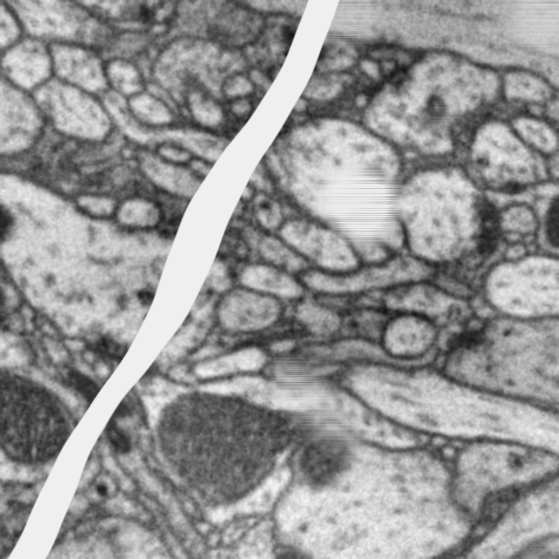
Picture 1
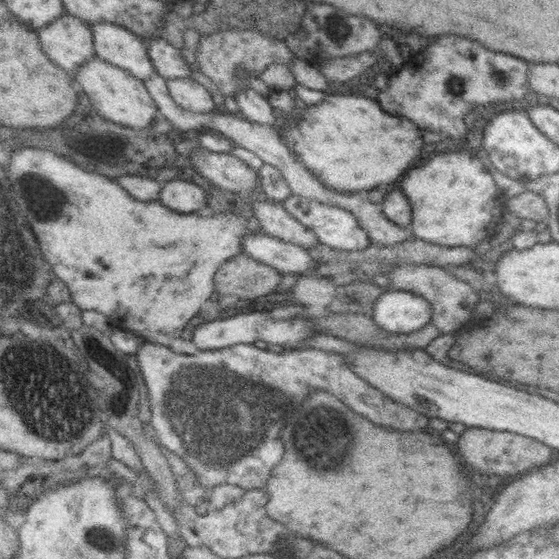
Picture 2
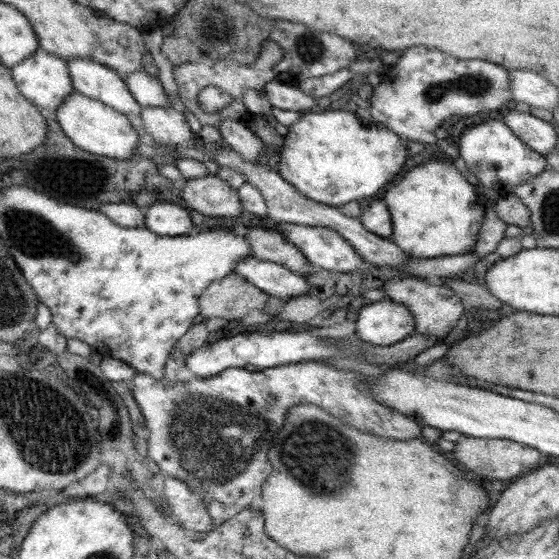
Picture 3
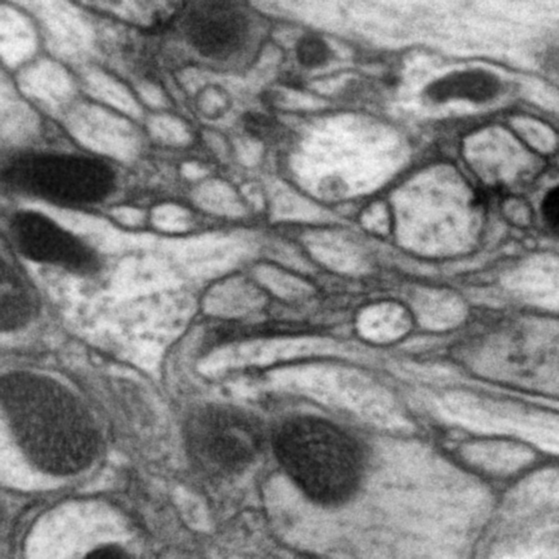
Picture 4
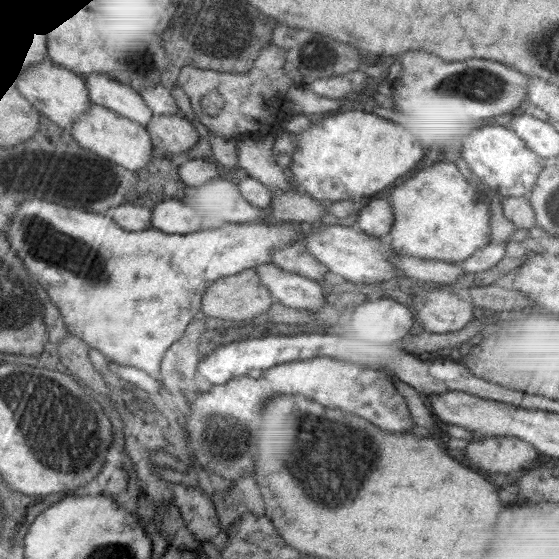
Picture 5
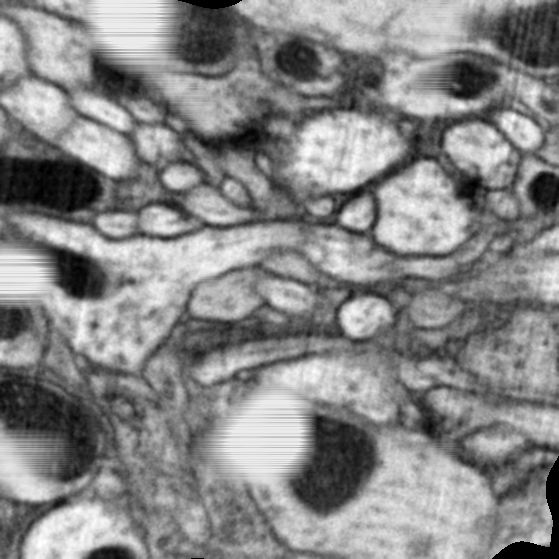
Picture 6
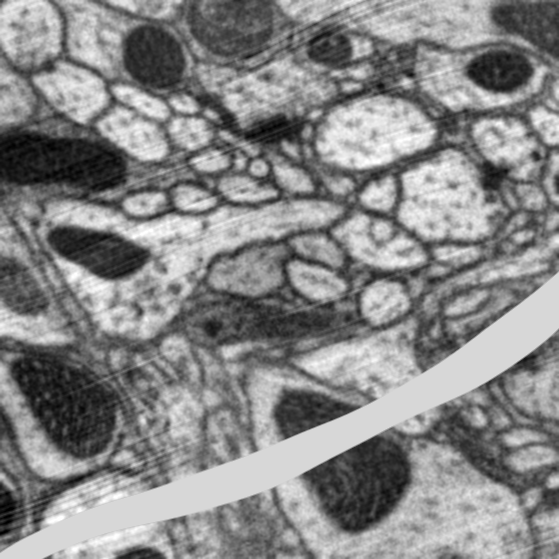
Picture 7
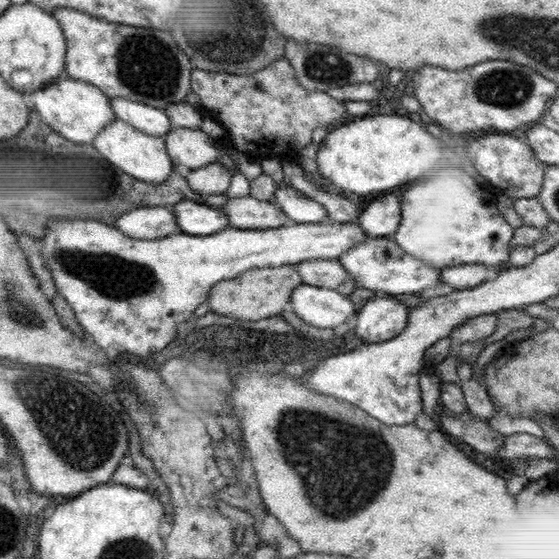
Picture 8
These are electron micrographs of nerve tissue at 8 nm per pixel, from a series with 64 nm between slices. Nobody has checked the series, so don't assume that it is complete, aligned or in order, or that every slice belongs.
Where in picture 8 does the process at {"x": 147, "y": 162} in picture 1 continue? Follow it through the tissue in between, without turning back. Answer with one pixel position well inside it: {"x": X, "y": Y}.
{"x": 245, "y": 212}

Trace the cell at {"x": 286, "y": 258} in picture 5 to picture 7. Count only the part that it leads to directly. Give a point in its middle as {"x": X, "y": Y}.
{"x": 315, "y": 247}

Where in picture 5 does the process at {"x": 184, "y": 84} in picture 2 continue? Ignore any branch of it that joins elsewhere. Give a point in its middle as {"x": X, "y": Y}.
{"x": 169, "y": 134}

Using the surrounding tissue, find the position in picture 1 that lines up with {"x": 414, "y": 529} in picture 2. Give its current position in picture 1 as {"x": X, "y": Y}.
{"x": 416, "y": 544}

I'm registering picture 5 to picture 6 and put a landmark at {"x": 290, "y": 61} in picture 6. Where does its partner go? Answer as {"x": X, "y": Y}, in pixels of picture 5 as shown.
{"x": 314, "y": 62}

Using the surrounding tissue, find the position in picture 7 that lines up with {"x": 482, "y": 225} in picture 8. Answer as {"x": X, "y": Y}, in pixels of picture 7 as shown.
{"x": 484, "y": 206}

